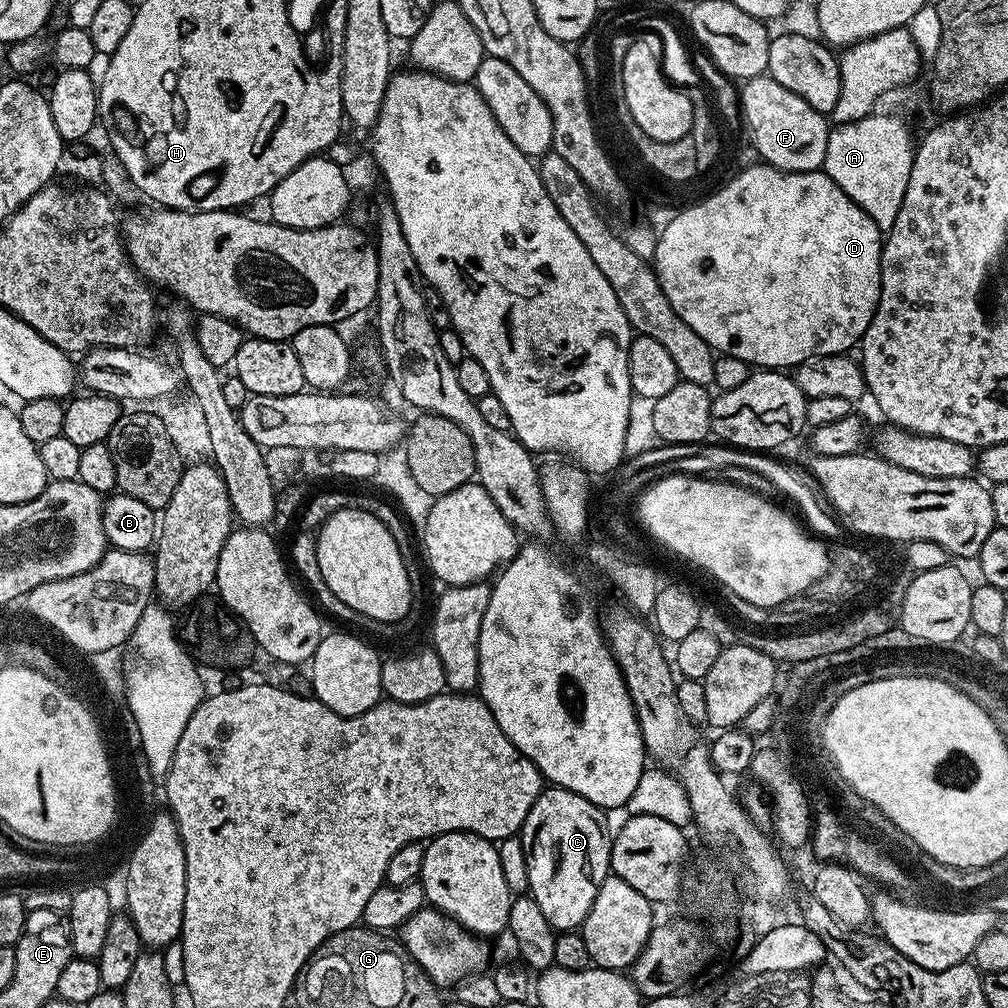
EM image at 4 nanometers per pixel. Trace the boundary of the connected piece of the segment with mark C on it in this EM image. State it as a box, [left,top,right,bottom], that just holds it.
[518,786,612,933]

